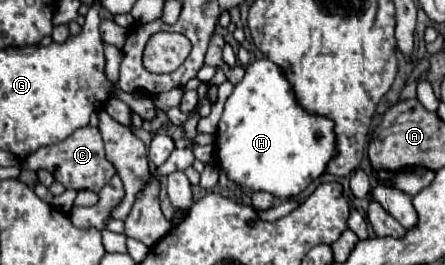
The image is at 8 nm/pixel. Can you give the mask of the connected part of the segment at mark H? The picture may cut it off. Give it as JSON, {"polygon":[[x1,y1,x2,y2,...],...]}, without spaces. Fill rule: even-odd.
{"polygon":[[261,58,247,66,243,80,227,98,215,148,219,166,237,184,293,198,325,174,329,160,337,156,337,136,333,120,307,112,297,102,295,90,279,66,269,58],[315,134,321,134,323,140,311,140]]}

